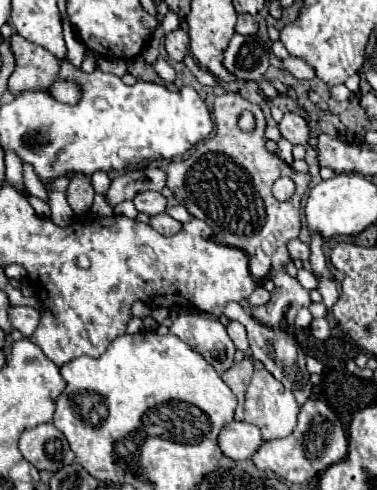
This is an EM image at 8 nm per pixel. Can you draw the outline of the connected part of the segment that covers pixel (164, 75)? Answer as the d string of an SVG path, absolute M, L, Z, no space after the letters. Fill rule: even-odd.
M164 59L156 60L156 64L154 64L154 68L156 68L156 72L164 82L174 82L176 79L176 72L170 64Z

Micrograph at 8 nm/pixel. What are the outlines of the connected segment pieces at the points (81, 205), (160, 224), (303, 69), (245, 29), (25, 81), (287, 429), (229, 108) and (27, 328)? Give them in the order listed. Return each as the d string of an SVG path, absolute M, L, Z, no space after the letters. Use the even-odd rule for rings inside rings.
M74 176L66 188L66 200L76 214L90 210L94 202L94 188L86 176Z
M166 212L152 216L152 218L150 218L150 226L152 226L156 232L164 234L164 236L172 236L172 234L178 234L178 232L180 232L180 228L182 228L182 224L180 224L178 220L170 218Z
M290 56L288 60L284 60L284 68L286 68L292 76L296 76L296 78L302 78L302 80L312 80L312 78L314 78L312 66L306 64L306 62L300 60L300 58Z
M238 14L238 22L236 22L236 32L238 34L256 34L258 32L258 22L254 20L254 16L250 14Z
M14 34L10 44L16 56L16 70L8 80L8 90L16 96L24 90L50 88L60 70L58 58L46 48L24 40L20 34Z
M256 370L252 376L252 382L246 390L246 404L244 404L244 420L250 424L256 424L262 430L264 440L272 438L284 438L290 436L296 426L300 406L294 400L294 394L286 390L268 370Z
M238 92L222 94L214 100L214 118L216 118L216 134L206 142L194 146L194 150L184 160L172 160L166 166L166 186L172 190L174 198L188 208L194 218L204 220L212 230L214 238L220 244L238 246L250 252L250 238L258 240L264 252L270 252L270 274L274 274L274 292L268 304L252 308L252 316L270 326L278 328L284 322L284 314L290 304L310 304L310 294L300 282L286 274L284 266L290 260L286 250L286 242L290 238L298 238L300 224L298 224L298 210L300 200L310 184L310 174L300 174L292 170L284 160L276 154L268 152L264 146L264 130L266 118L258 104L248 102ZM242 110L250 110L256 116L256 130L242 132L238 128L238 116ZM280 176L288 176L296 182L296 192L290 200L278 202L272 196L272 184Z
M10 306L8 314L12 320L12 326L20 330L24 336L32 336L40 322L40 310L32 306Z

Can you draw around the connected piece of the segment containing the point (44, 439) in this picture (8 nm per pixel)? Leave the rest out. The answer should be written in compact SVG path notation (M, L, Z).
M50 422L26 430L20 436L20 452L38 470L50 470L50 472L56 472L72 464L76 458L64 434Z

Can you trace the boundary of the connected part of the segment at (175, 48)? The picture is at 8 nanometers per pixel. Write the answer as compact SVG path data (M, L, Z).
M176 28L174 32L166 34L164 46L166 46L166 52L172 60L182 62L186 58L186 52L188 52L188 34L182 28Z

